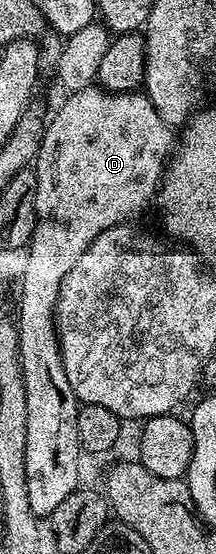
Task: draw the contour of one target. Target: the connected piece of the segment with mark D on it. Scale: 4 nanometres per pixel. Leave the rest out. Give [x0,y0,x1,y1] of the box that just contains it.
[16,83,176,519]

